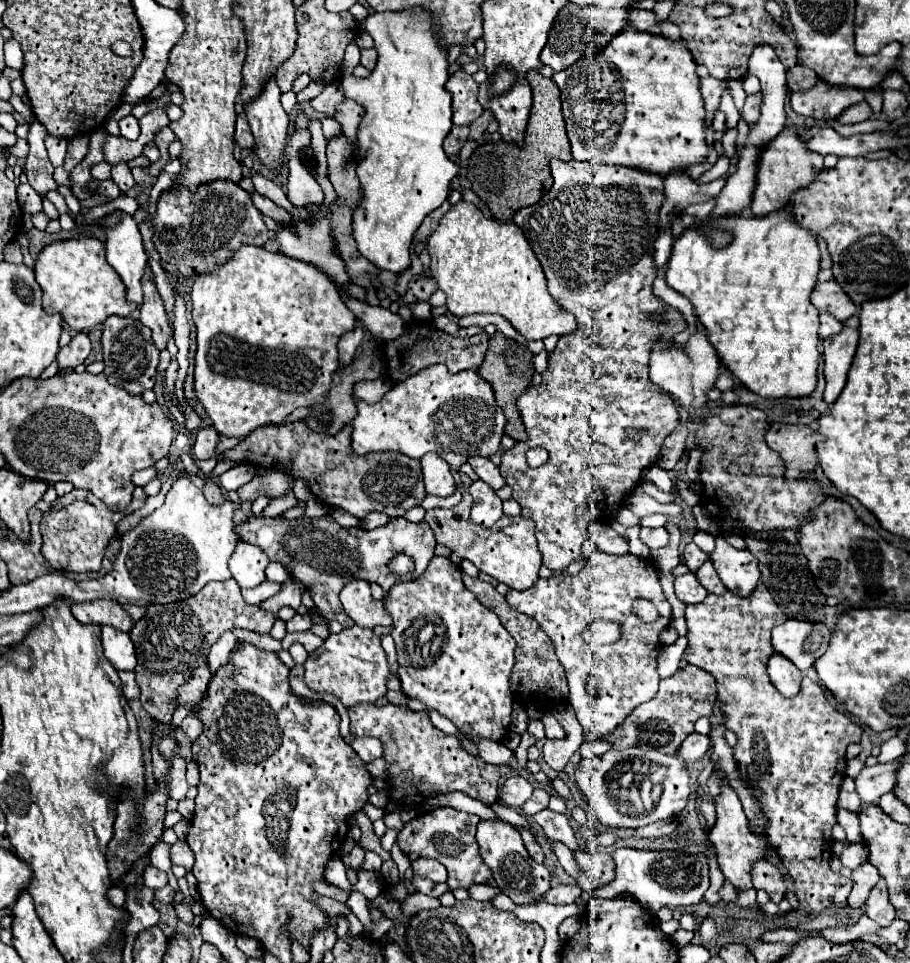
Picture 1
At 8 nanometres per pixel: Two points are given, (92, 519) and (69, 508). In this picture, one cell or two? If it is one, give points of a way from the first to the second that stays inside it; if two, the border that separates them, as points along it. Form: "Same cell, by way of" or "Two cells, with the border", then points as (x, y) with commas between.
Same cell, by way of (81, 513)

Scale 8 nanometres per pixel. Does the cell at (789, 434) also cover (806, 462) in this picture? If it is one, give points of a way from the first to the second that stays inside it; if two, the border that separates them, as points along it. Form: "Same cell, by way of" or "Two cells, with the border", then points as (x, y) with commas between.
Same cell, by way of (798, 448)

